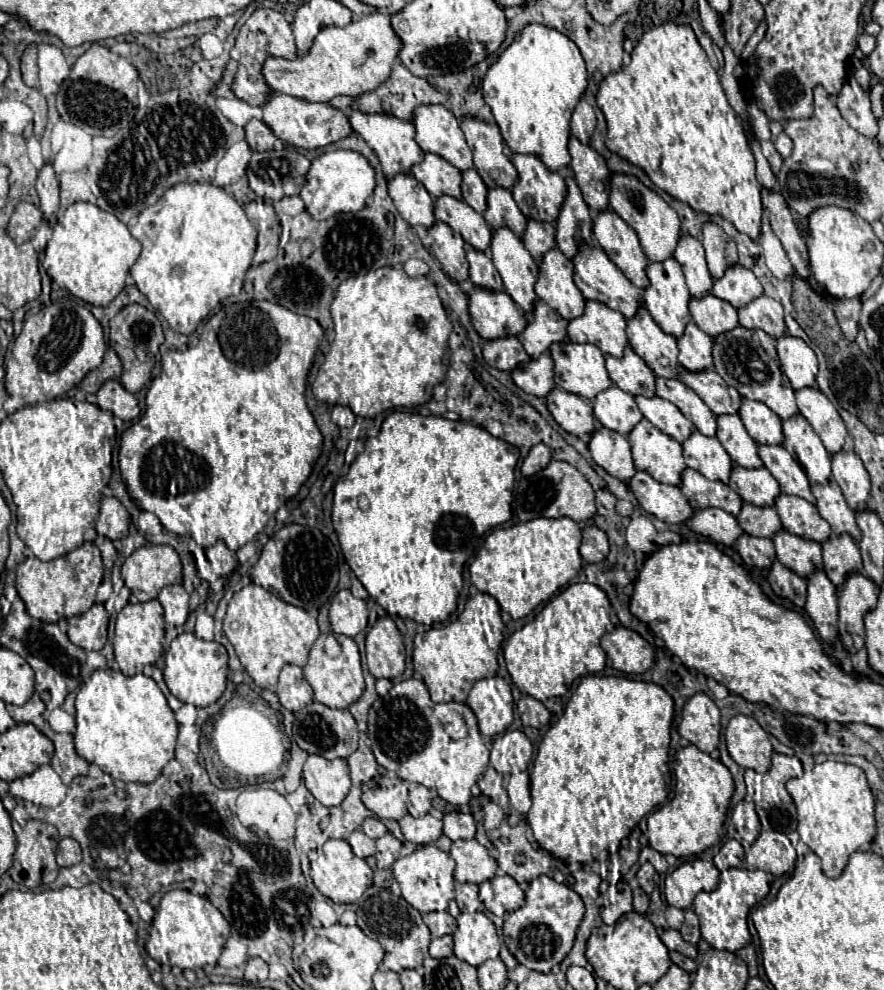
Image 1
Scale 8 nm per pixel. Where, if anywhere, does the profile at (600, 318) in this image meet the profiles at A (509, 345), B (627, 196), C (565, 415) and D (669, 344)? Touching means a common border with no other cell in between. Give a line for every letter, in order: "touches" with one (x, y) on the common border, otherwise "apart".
A: apart
B: apart
C: apart
D: touches (626, 333)

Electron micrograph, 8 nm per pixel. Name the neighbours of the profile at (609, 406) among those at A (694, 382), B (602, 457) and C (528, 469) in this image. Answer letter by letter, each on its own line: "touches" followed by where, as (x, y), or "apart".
A: apart
B: touches (613, 430)
C: apart

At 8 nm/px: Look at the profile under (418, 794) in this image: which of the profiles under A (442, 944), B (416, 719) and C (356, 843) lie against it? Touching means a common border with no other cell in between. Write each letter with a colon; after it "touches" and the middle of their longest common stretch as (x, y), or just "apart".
A: apart
B: touches (423, 785)
C: apart

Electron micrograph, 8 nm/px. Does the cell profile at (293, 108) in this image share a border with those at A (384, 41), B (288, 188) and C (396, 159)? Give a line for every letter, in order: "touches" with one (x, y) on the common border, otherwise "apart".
A: touches (299, 98)
B: touches (294, 147)
C: touches (350, 122)

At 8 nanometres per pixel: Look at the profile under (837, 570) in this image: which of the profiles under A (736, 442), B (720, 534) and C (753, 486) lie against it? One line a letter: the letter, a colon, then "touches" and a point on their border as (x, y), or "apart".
A: apart
B: apart
C: apart

